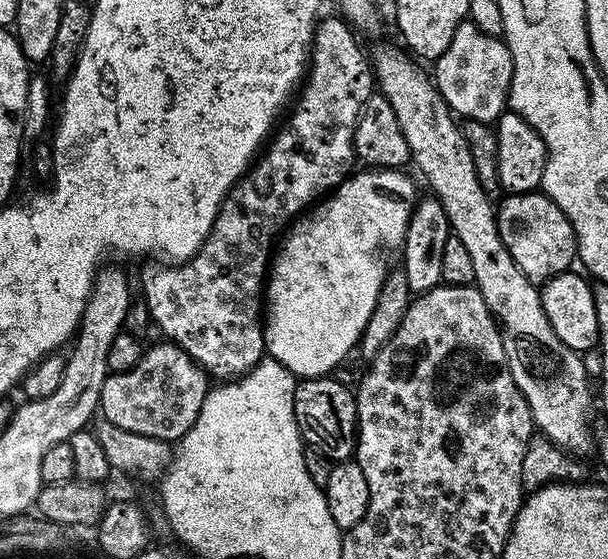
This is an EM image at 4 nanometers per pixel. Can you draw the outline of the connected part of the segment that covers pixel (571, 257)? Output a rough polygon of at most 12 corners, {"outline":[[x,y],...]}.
{"outline":[[544,193],[496,204],[515,265],[544,285],[577,259],[571,221]]}

